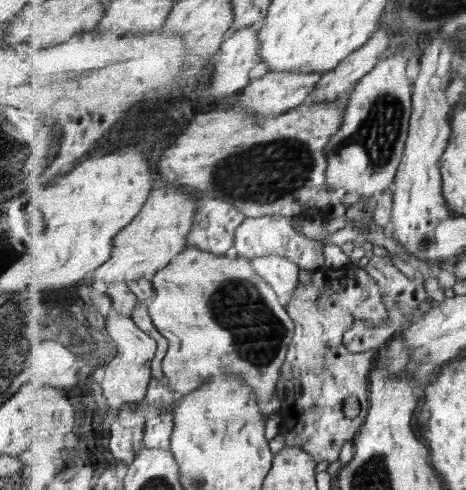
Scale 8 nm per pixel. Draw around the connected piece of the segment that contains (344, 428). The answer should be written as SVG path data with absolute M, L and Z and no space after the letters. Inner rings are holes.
M347 261L339 268L323 266L312 274L311 285L297 289L292 300L285 305L289 316L296 323L296 334L282 370L283 400L277 411L282 424L278 434L285 440L285 446L305 449L317 463L339 461L345 444L353 441L366 423L370 411L370 374L381 354L380 349L371 349L365 354L356 355L343 344L343 337L357 320L387 323L387 308L383 304L380 284L364 267L357 267L353 261ZM349 396L356 396L360 404L360 412L354 419L347 418L343 412L343 400Z

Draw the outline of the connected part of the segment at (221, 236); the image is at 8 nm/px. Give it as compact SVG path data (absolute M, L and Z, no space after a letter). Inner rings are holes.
M219 199L202 201L188 236L188 247L223 255L233 246L235 228L247 218L234 204Z

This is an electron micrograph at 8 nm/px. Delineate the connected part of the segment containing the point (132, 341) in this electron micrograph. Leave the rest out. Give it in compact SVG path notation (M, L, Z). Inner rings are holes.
M113 309L106 318L106 331L117 349L117 355L106 365L100 387L105 398L116 394L123 402L134 403L145 400L152 378L152 360L155 358L158 343L146 334L133 321L132 316L119 314Z

